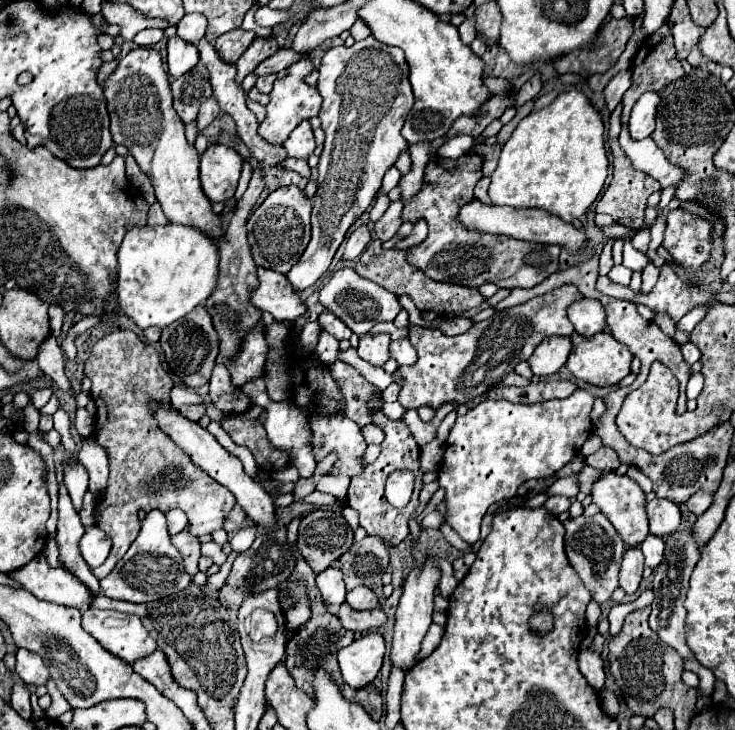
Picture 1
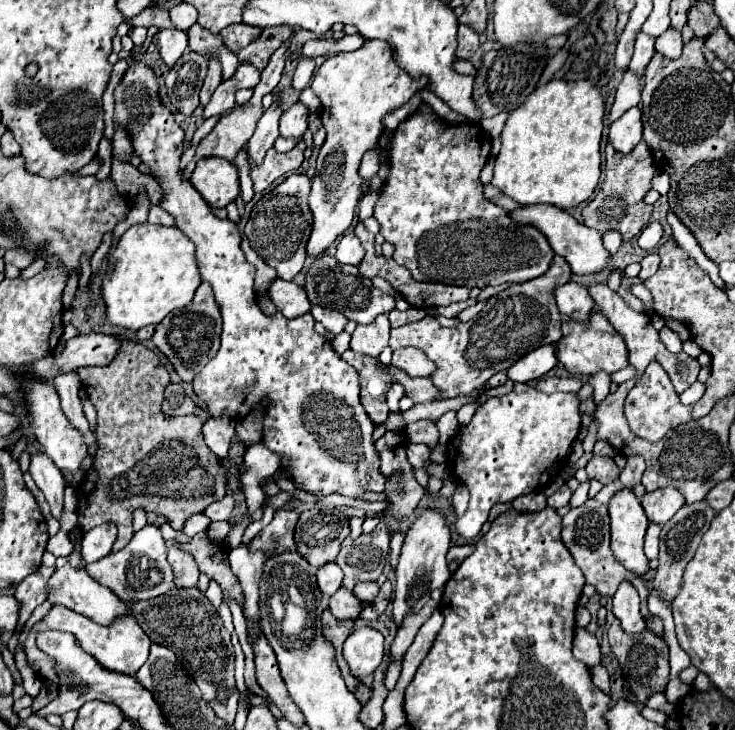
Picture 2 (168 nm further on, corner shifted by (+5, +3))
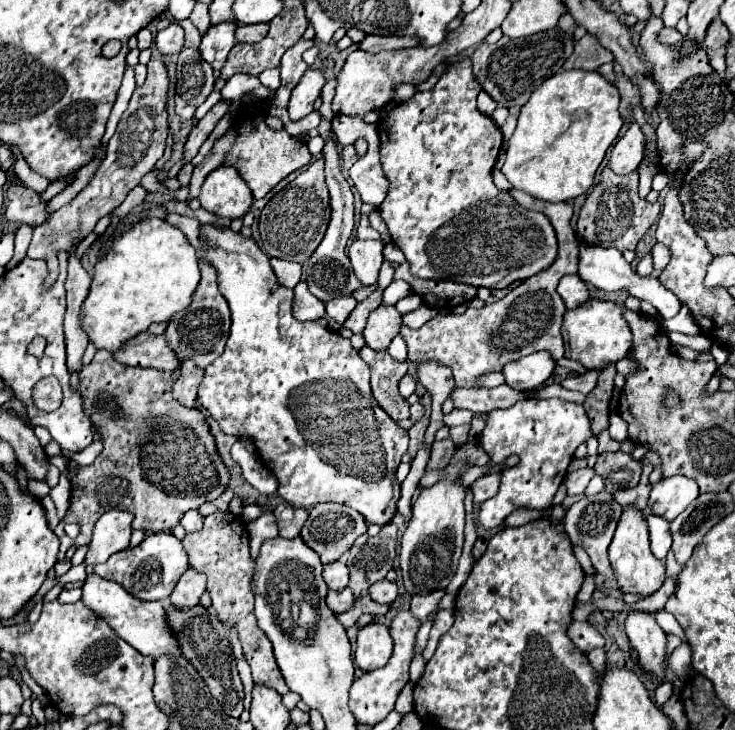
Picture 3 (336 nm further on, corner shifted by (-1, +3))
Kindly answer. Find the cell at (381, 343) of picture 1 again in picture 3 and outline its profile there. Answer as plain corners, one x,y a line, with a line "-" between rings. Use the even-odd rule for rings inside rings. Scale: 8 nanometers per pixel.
378,306
374,312
370,312
364,328
366,346
370,346
372,350
386,350
392,338
400,332
400,326
402,316
394,306

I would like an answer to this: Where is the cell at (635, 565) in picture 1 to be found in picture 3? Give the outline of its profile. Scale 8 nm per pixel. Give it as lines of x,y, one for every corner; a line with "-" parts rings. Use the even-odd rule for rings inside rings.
630,612
626,618
626,632
634,652
638,654
640,666
658,680
664,680
668,638
654,616
648,612

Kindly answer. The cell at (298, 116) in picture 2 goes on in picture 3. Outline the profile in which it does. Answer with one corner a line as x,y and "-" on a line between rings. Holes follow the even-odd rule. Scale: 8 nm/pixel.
308,68
296,88
292,90
288,112
292,120
300,120
314,110
314,102
320,98
320,92
326,84
326,76
322,68

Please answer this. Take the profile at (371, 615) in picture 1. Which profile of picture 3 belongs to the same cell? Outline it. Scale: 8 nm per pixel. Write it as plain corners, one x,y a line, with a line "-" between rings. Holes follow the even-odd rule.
344,588
344,590
338,590
338,592
336,592
336,590
328,590
326,604
328,604
328,608
330,608
334,614
346,612
346,610
354,604
352,590
350,590
350,588

